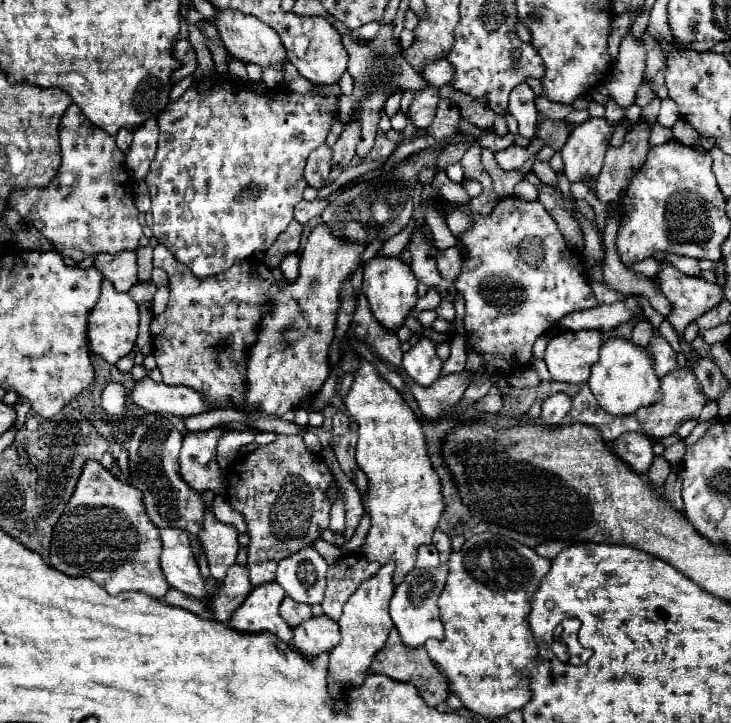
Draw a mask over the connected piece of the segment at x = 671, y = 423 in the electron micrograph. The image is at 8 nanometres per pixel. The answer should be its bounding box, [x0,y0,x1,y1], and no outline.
[636,367,708,439]

